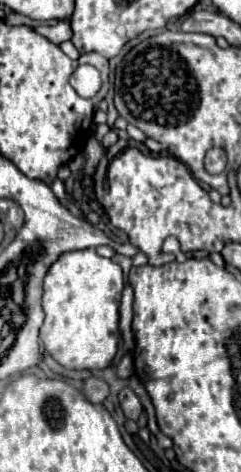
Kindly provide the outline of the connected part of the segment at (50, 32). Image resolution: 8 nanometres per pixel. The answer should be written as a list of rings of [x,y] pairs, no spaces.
[[[61,20],[55,26],[39,26],[35,30],[39,30],[39,34],[43,34],[45,38],[49,38],[55,44],[71,40],[71,36],[73,36],[73,30],[71,30],[71,26],[69,26],[67,20]]]

